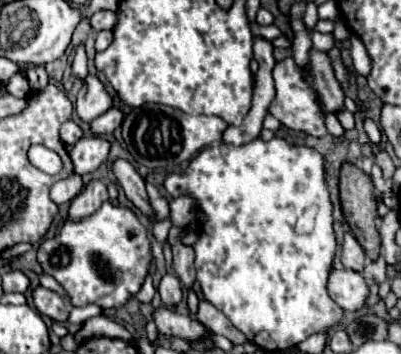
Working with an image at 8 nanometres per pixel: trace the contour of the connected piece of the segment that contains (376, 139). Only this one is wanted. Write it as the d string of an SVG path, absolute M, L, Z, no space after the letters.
M365 118L365 132L367 132L371 144L373 144L373 146L379 146L379 142L381 142L381 132L379 132L377 124L375 124L373 120L369 120L369 118Z

